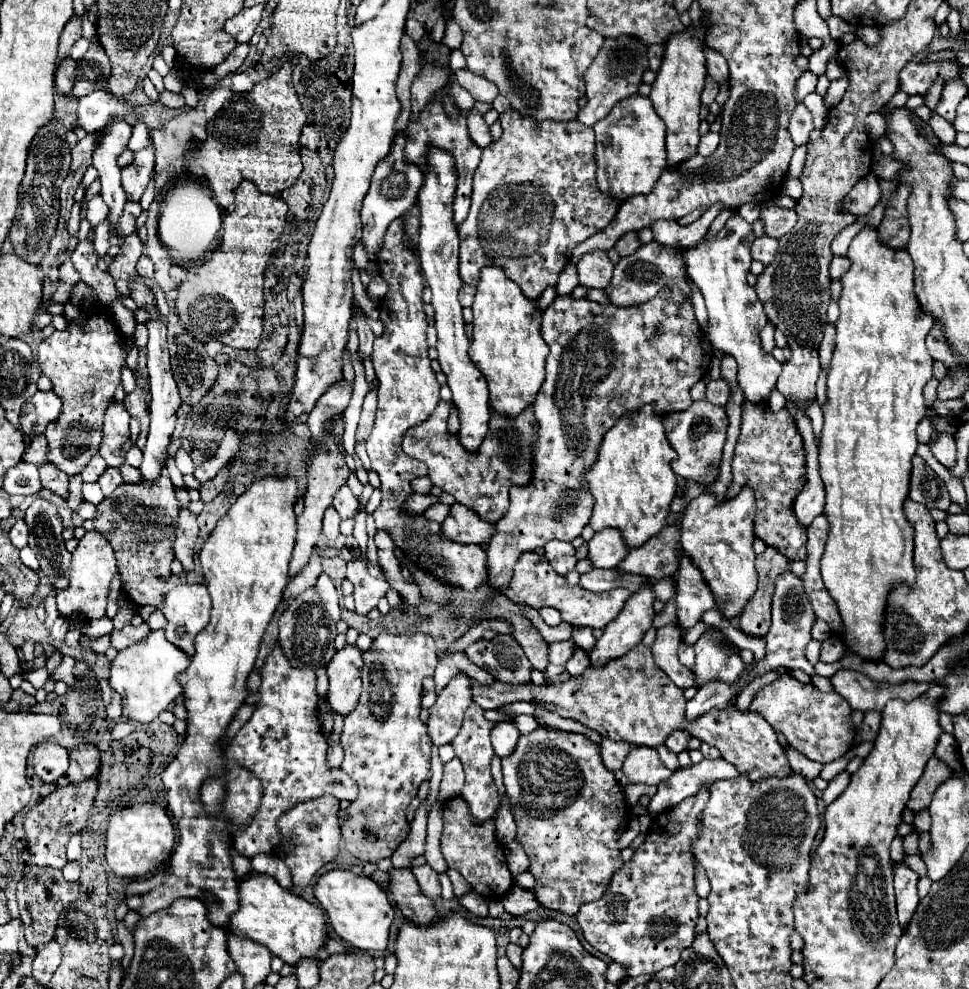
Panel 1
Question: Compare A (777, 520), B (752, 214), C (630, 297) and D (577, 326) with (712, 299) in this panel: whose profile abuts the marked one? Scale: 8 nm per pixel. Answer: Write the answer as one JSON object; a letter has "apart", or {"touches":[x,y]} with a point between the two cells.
{"A":{"touches":[755,404]},"B":{"touches":[743,218]},"C":{"touches":[684,264]},"D":{"touches":[707,338]}}

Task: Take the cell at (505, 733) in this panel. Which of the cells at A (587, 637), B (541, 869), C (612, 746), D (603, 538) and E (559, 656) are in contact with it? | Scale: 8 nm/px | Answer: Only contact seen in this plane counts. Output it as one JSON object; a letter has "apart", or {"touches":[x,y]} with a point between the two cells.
{"A":"apart","B":{"touches":[514,747]},"C":"apart","D":"apart","E":"apart"}

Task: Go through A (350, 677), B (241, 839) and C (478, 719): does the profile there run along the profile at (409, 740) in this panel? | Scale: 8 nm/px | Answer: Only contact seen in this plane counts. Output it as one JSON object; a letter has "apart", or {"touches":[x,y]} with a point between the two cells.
{"A":{"touches":[361,686]},"B":{"touches":[353,781]},"C":"apart"}

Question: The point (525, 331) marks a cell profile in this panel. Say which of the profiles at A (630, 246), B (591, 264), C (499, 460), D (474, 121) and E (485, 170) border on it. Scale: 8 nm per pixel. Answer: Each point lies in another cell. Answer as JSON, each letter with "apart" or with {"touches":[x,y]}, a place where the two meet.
{"A":"apart","B":"apart","C":{"touches":[509,415]},"D":"apart","E":{"touches":[508,276]}}

